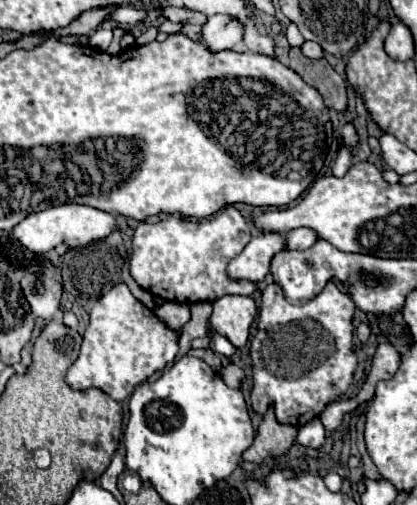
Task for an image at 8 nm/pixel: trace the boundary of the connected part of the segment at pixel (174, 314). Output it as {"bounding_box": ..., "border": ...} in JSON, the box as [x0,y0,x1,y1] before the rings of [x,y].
{"bounding_box":[155,303,189,329],"border":[[[165,303],[155,309],[155,315],[171,329],[181,329],[189,321],[189,307],[185,303]]]}

